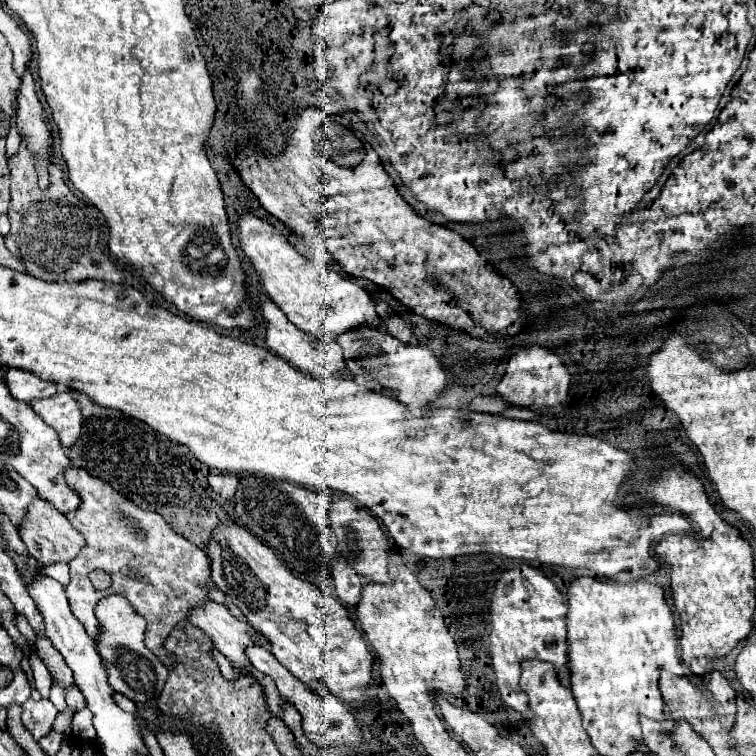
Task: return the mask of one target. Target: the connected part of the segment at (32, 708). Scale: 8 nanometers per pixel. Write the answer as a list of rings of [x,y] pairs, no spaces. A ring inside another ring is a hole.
[[[28,698],[22,704],[22,724],[32,732],[32,736],[36,740],[40,740],[44,734],[48,734],[48,730],[52,730],[54,718],[58,714],[56,706],[50,700],[32,700]]]

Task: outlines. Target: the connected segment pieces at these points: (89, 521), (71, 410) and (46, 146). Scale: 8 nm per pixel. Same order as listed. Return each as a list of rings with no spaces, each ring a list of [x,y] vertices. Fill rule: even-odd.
[[[68,466],[64,478],[66,484],[80,496],[80,506],[74,512],[68,512],[66,518],[86,538],[82,552],[70,562],[70,584],[66,586],[66,594],[72,614],[84,624],[88,636],[96,640],[96,602],[108,594],[124,594],[136,612],[148,622],[146,648],[152,650],[166,666],[170,666],[174,658],[162,650],[166,636],[178,622],[186,620],[188,612],[198,602],[208,600],[208,594],[200,588],[200,584],[210,582],[210,562],[204,550],[178,536],[164,522],[164,518],[138,508],[108,482],[92,476],[88,470]],[[96,568],[102,568],[112,576],[112,586],[108,592],[100,592],[90,584],[88,572]]]
[[[60,392],[52,398],[36,400],[32,402],[34,412],[44,418],[48,426],[52,426],[58,436],[62,446],[72,446],[82,434],[82,412],[78,406],[76,396],[70,392]]]
[[[30,70],[22,74],[22,84],[18,92],[18,130],[20,136],[28,140],[32,156],[36,158],[36,170],[40,176],[40,188],[48,188],[48,172],[46,166],[50,164],[50,132],[44,124],[42,106],[34,90],[34,80]]]

